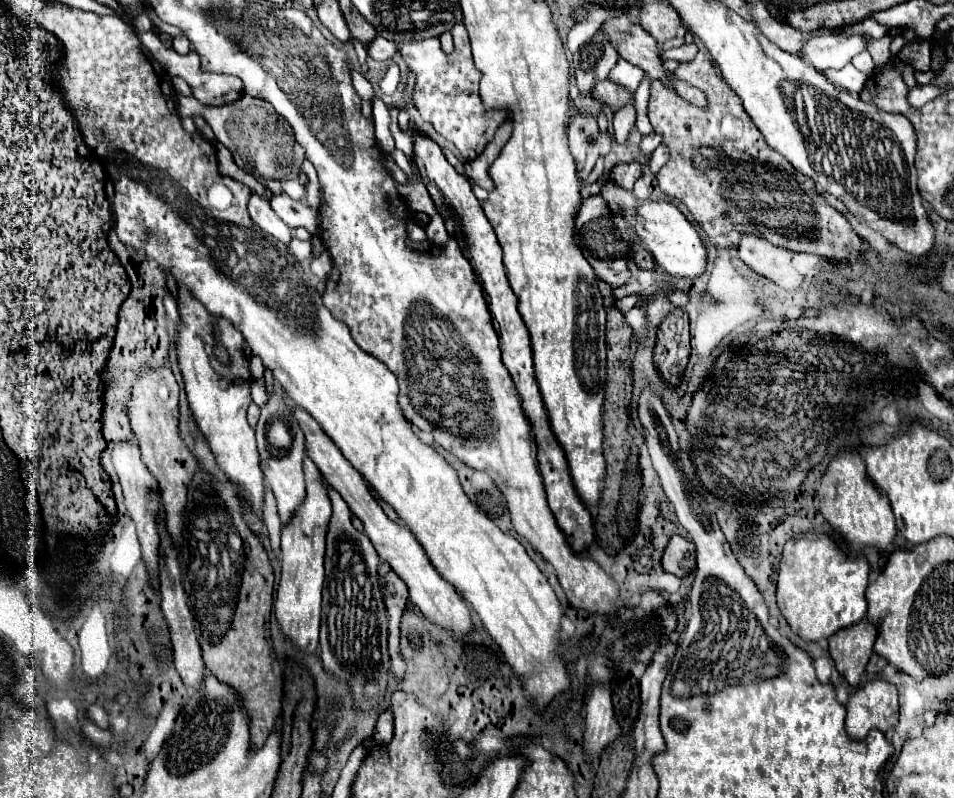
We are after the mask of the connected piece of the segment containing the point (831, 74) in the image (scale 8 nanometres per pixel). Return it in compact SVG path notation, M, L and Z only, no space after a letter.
M846 64L842 70L826 70L822 74L830 84L834 82L834 86L840 92L852 92L852 94L860 94L860 90L864 90L864 84L868 80L868 76L856 70L852 64Z

